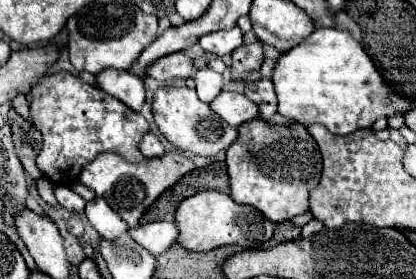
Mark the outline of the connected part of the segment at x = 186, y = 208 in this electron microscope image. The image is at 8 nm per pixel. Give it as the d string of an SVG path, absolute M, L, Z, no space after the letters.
M201 191L193 197L183 199L177 207L175 221L179 227L177 243L181 243L189 251L211 251L225 245L253 249L267 243L275 231L275 223L269 221L263 213L259 213L251 205L237 205L227 193L219 191Z

